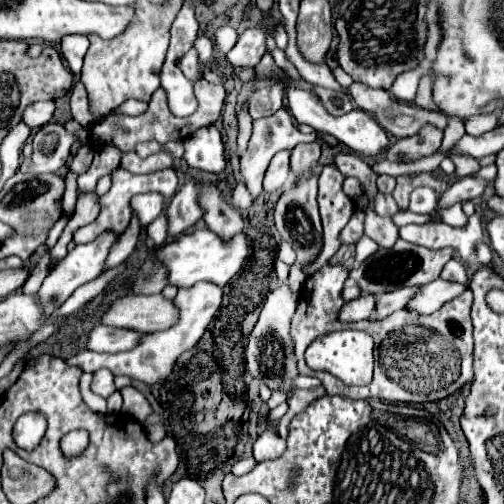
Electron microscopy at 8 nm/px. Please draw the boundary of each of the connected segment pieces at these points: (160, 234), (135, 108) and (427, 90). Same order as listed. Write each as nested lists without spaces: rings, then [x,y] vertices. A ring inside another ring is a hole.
[[[166,210],[162,212],[160,218],[156,218],[156,220],[146,228],[146,234],[152,238],[156,250],[162,248],[162,244],[164,244],[164,240],[166,240]]]
[[[126,100],[126,102],[124,102],[120,108],[116,108],[116,110],[122,112],[122,114],[138,116],[138,114],[142,114],[146,108],[148,108],[148,102],[142,102],[142,100]]]
[[[422,78],[420,80],[414,104],[422,106],[422,108],[430,108],[430,110],[436,108],[436,106],[432,106],[432,78]]]

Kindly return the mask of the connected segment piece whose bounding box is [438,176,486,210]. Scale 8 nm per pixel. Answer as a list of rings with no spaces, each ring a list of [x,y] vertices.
[[[464,176],[464,178],[458,178],[456,182],[452,182],[442,194],[440,194],[440,202],[438,202],[438,208],[450,208],[452,204],[458,204],[458,202],[466,202],[466,200],[474,200],[478,198],[482,192],[484,192],[486,184],[474,176]]]

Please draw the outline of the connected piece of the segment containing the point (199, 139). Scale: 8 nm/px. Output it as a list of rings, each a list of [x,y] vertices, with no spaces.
[[[208,126],[192,134],[192,138],[184,140],[184,160],[188,166],[222,174],[226,170],[226,148],[222,142],[222,134],[216,126]]]

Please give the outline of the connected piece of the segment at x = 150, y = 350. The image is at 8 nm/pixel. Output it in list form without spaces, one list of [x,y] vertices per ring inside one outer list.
[[[198,282],[196,286],[180,288],[174,300],[176,300],[176,306],[180,310],[180,322],[176,326],[172,326],[164,332],[144,334],[142,342],[136,348],[132,348],[130,352],[98,354],[98,352],[92,352],[92,350],[84,350],[84,352],[78,352],[78,354],[68,358],[66,363],[70,366],[79,366],[84,372],[96,372],[98,368],[108,368],[112,374],[126,374],[126,376],[142,380],[146,384],[168,378],[174,362],[178,360],[178,356],[196,346],[196,342],[204,334],[206,326],[210,324],[210,320],[218,312],[218,308],[222,304],[222,288],[212,284],[212,282]]]

